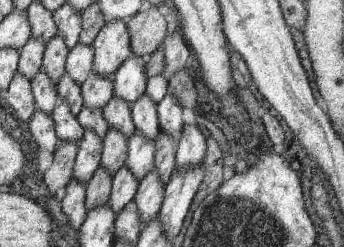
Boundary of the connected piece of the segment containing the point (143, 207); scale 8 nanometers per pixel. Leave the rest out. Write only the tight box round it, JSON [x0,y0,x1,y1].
[133,167,165,226]

